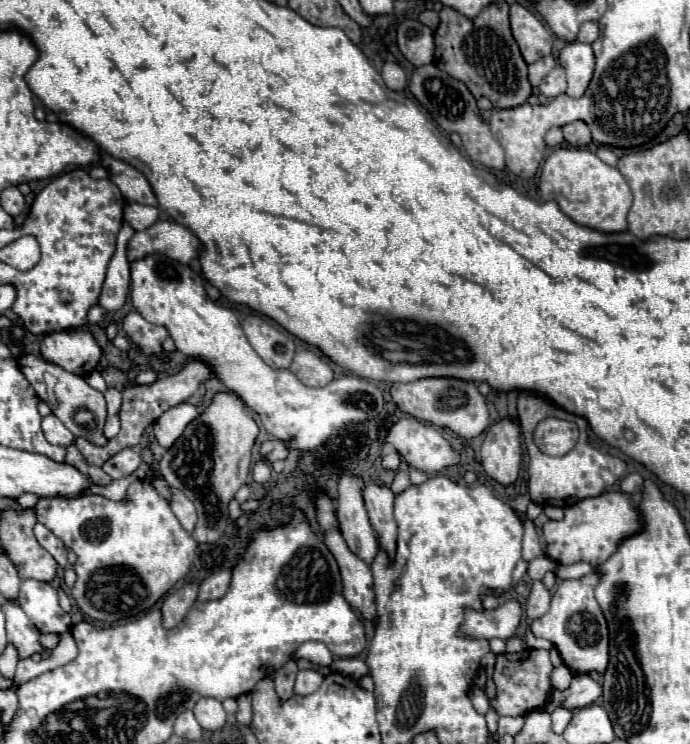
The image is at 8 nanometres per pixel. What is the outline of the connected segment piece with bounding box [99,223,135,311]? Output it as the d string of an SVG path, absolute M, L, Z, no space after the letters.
M123 223L117 235L117 249L107 265L107 277L103 283L103 291L99 295L99 305L107 311L117 311L125 305L129 293L129 259L127 259L127 243L133 237L133 229Z

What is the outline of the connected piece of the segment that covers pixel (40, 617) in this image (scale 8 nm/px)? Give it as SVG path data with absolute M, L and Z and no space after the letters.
M25 579L17 601L41 633L63 633L71 629L71 615L59 607L57 591L51 583Z

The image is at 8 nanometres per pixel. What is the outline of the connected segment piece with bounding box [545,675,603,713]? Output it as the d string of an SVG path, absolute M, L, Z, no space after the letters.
M575 675L569 689L565 691L553 689L551 703L545 709L549 713L559 705L565 705L569 709L581 709L593 705L601 695L603 695L603 687L595 679L591 679L589 675Z

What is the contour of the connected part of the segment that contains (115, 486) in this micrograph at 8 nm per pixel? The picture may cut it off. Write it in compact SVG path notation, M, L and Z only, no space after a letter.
M141 465L135 473L131 473L131 475L127 475L127 477L121 477L121 479L115 479L113 483L109 483L109 485L105 485L105 487L95 487L95 485L91 485L87 493L89 493L89 495L103 495L103 497L107 497L107 499L111 499L111 501L121 501L121 499L125 497L127 487L129 487L135 479L143 479L145 473L147 473L147 465Z

